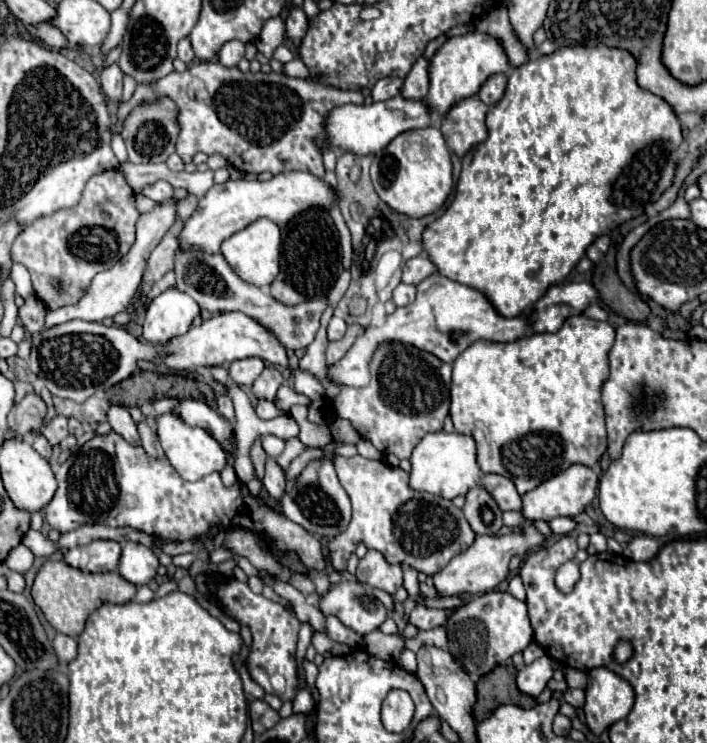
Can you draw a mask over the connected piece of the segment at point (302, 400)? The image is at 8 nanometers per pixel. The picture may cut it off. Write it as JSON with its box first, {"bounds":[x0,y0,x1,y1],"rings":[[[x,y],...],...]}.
{"bounds":[274,385,310,411],"rings":[[[282,385],[282,387],[278,389],[274,403],[276,403],[276,407],[282,409],[282,411],[288,411],[292,405],[310,405],[308,397],[296,393],[292,387],[286,387],[286,385]]]}

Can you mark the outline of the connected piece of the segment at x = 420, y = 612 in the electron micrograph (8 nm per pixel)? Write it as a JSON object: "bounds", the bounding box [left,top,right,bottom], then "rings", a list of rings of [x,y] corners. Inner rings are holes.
{"bounds":[410,605,446,629],"rings":[[[416,605],[410,613],[410,623],[418,629],[434,629],[446,623],[446,609],[430,609],[426,605]]]}

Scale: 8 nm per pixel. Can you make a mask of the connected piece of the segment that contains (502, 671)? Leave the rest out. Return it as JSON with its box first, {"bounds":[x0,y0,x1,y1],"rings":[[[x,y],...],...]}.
{"bounds":[474,665,536,721],"rings":[[[498,665],[494,671],[490,671],[478,681],[474,719],[476,721],[488,719],[492,711],[502,703],[520,705],[524,709],[530,709],[536,705],[534,697],[520,693],[520,689],[516,687],[516,667],[512,665]]]}

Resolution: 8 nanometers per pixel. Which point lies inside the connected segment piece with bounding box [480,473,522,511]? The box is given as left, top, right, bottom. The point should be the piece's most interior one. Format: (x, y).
(503, 489)

